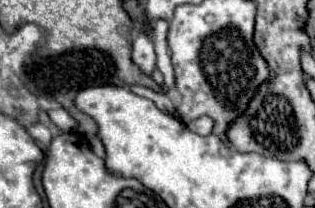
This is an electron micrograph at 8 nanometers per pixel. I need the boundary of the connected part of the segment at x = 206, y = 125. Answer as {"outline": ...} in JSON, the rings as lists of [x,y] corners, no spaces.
{"outline":[[[203,116],[203,118],[197,118],[197,120],[189,122],[189,128],[191,128],[195,134],[207,136],[207,134],[213,130],[213,120],[211,120],[209,116]]]}

